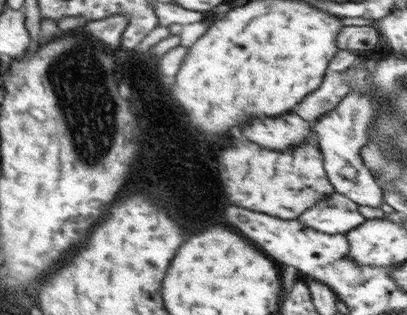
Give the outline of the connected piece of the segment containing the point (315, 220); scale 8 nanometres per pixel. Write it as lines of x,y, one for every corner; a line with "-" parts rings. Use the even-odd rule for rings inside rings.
333,191
297,220
305,227
327,234
347,234
365,221
359,205
345,195

